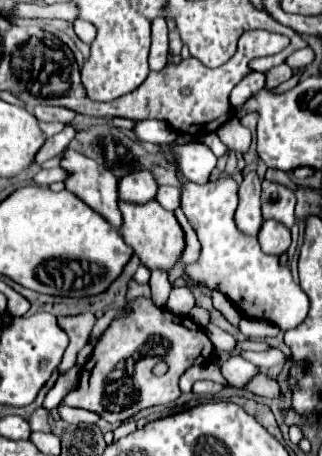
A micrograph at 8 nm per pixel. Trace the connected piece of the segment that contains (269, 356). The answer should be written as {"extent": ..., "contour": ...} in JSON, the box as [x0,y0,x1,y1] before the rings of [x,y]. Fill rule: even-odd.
{"extent":[241,348,286,368],"contour":[[[268,348],[264,352],[247,352],[243,351],[241,357],[245,360],[250,360],[252,364],[256,364],[258,368],[272,368],[276,364],[286,362],[284,354],[278,348]]]}

